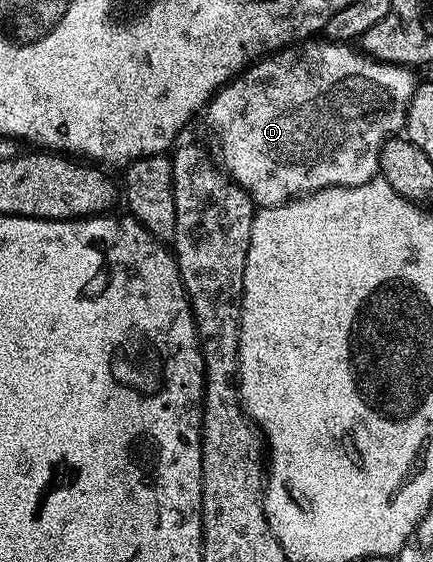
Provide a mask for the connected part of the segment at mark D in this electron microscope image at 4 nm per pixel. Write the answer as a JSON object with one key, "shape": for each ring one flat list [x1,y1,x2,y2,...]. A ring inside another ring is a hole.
{"shape":[[306,39,300,43,294,43,277,52,268,54,250,64,248,68,237,74,221,89,214,93,208,105,203,110,203,118,213,128,217,136,217,149,221,152,220,164,224,172,249,192,249,198,254,206,272,207,282,205,285,201,292,201,298,197,304,197,307,193,317,193,321,189,331,187,355,187,362,185,378,176,381,167,381,148,391,137,398,136,404,130,405,116,409,110,409,100,413,98,415,80,414,70,404,65,392,65,377,61,362,53,360,48,349,43,330,41,328,39]]}

